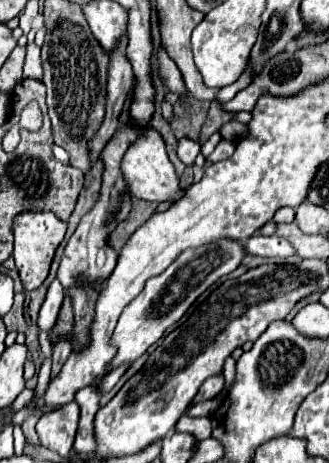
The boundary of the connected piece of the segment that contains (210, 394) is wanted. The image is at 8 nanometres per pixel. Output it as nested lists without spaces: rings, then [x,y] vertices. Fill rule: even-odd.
[[[214,375],[214,377],[206,379],[206,381],[204,381],[204,387],[200,387],[198,395],[192,399],[192,405],[200,403],[200,401],[214,399],[222,389],[224,389],[224,377],[222,377],[222,375]]]

